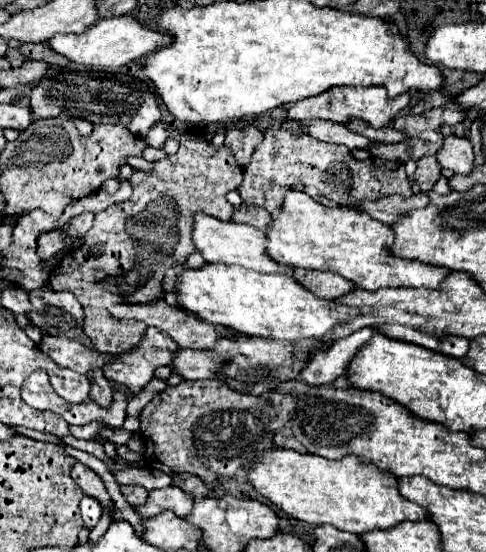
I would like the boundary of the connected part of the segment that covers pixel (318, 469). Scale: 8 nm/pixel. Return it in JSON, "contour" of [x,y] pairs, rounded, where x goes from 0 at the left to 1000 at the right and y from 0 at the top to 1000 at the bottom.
{"contour":[[[560,813],[514,839],[506,864],[531,897],[551,904],[588,933],[642,951],[683,951],[700,962],[741,969],[774,955],[811,955],[831,940],[872,940],[872,918],[823,904],[811,861],[790,861],[790,853],[749,846],[737,832],[724,832],[724,824],[700,835],[675,835],[634,821],[621,824],[593,813]]]}

